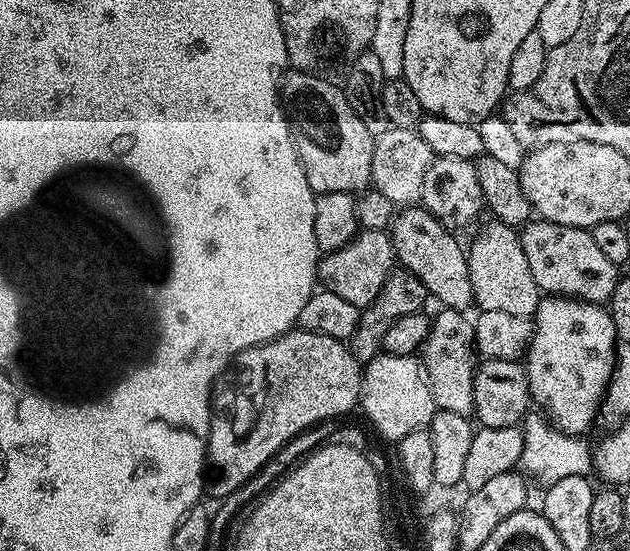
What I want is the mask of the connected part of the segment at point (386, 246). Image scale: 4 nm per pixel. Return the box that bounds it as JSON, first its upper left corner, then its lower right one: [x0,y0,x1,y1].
[318,230,396,309]

